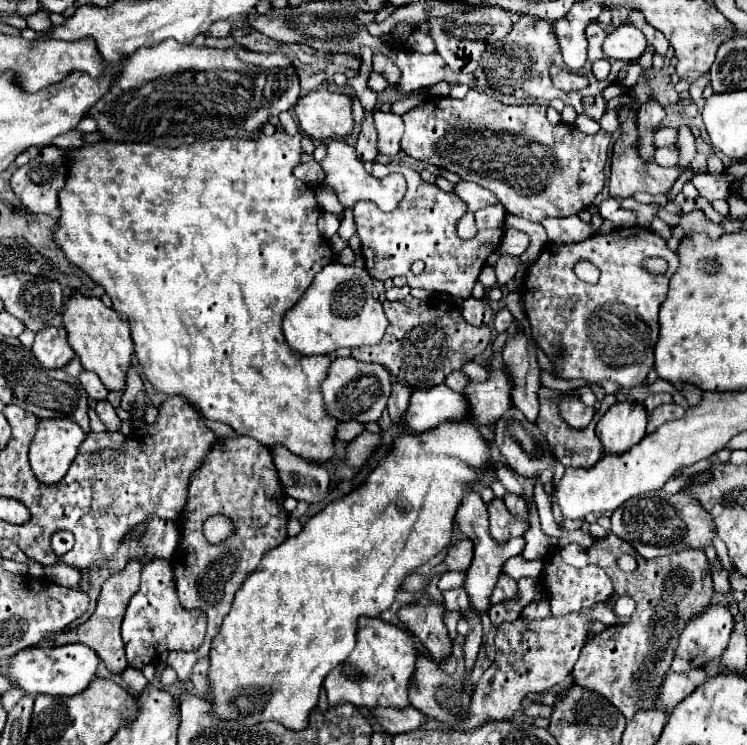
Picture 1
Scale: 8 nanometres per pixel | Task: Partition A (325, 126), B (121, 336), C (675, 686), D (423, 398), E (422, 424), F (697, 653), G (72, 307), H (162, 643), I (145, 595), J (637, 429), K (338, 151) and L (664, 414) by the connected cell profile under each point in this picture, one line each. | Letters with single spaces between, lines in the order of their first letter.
A
B G
C
D E
F
H I
J
K
L

